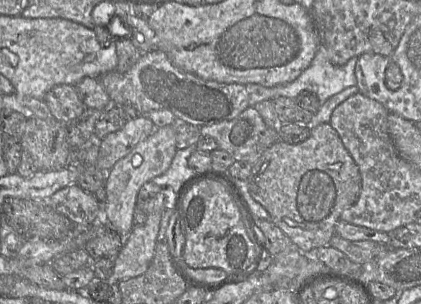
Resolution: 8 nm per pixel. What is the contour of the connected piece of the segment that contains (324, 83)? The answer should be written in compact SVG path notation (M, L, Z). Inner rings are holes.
M320 44L310 65L293 81L272 87L266 87L256 83L245 84L249 105L255 106L261 101L273 100L280 96L296 98L304 90L314 92L317 95L320 104L322 104L332 95L357 84L357 78L355 76L355 66L357 61L358 57L354 56L344 65L334 65L329 61L326 49Z

